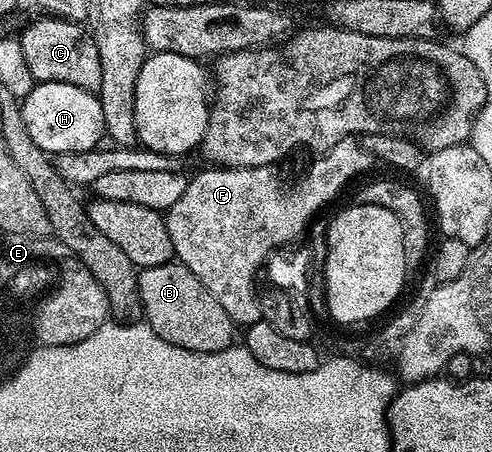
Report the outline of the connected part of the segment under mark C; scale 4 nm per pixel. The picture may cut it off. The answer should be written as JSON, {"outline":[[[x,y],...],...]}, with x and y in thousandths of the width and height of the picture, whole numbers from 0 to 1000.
{"outline":[[[85,38],[73,51],[63,51],[49,64],[47,77],[37,80],[43,117],[51,117],[51,135],[59,142],[59,157],[73,179],[83,184],[130,184],[157,188],[165,197],[187,206],[199,204],[205,188],[205,126],[197,117],[191,75],[173,64],[175,58],[138,42],[114,38]]]}

